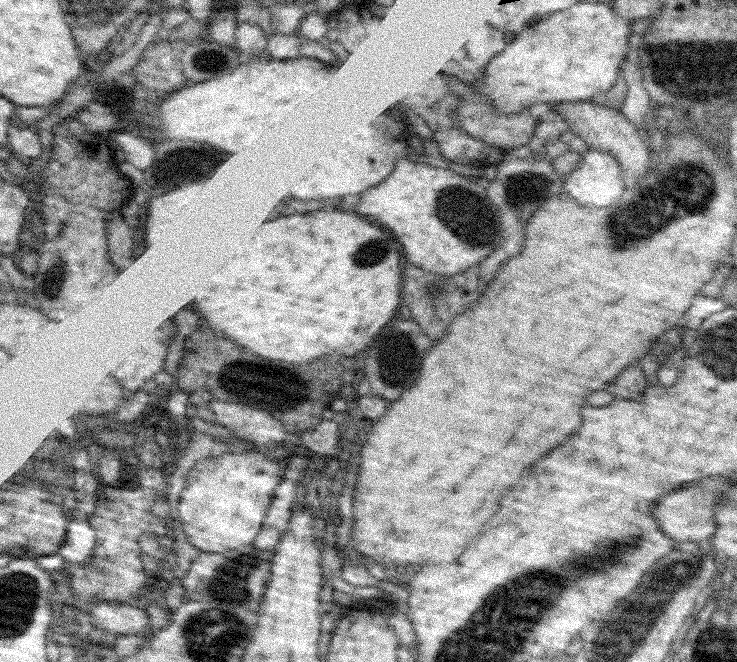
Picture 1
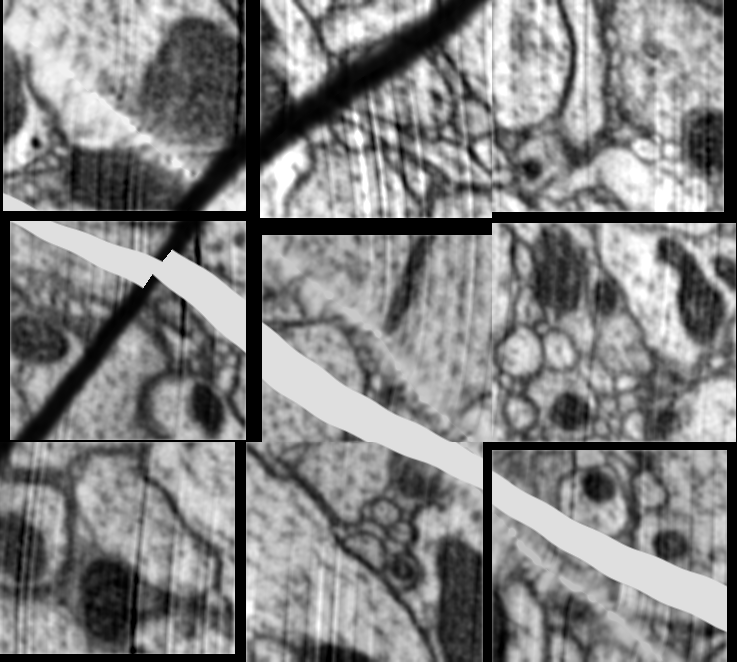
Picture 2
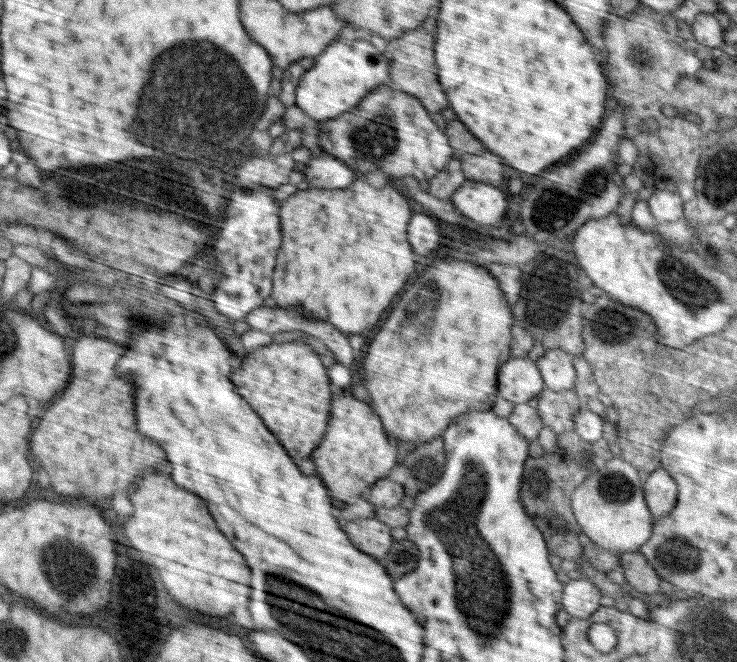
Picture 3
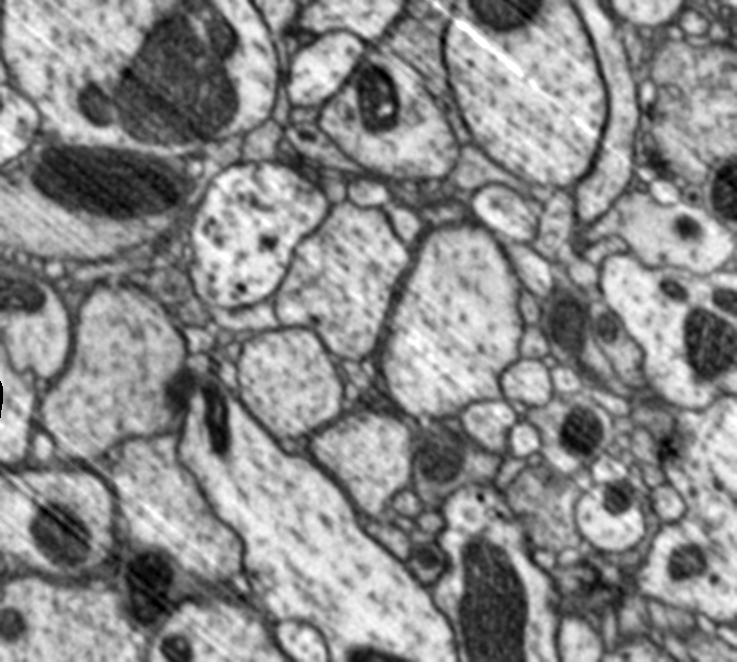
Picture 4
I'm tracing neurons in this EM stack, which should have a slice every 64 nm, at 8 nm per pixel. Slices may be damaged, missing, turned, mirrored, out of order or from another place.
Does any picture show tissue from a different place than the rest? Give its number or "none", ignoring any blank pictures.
1

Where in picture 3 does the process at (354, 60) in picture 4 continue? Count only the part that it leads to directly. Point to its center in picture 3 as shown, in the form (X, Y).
(335, 85)

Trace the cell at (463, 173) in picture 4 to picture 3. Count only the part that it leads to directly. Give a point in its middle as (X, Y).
(486, 169)

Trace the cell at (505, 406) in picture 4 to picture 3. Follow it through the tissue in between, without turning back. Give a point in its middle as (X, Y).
(503, 623)

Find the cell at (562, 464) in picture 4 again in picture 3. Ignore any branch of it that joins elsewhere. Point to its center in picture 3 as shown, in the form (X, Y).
(556, 410)

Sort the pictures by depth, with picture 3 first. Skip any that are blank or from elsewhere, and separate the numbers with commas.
3, 2, 4

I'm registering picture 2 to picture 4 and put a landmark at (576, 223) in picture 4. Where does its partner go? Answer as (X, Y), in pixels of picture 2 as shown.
(557, 172)

